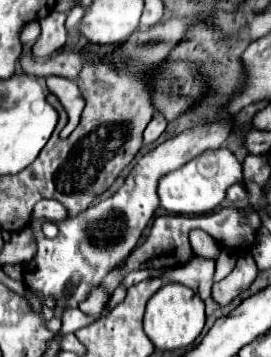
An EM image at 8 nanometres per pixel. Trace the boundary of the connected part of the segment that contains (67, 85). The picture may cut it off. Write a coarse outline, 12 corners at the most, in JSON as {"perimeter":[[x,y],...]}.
{"perimeter":[[47,77],[47,89],[69,113],[65,139],[79,125],[81,93],[75,81]]}

